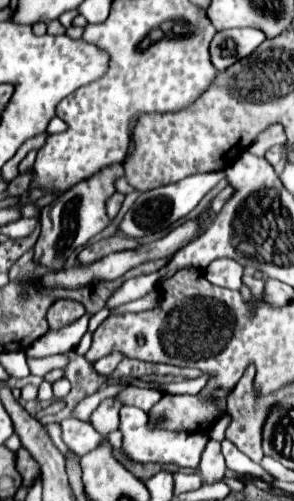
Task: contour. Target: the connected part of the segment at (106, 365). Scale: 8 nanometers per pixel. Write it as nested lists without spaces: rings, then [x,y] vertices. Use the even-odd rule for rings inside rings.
[[[114,352],[114,354],[108,354],[108,356],[100,358],[98,362],[94,362],[94,368],[96,368],[96,372],[98,372],[98,374],[108,376],[108,374],[112,374],[112,372],[114,372],[114,368],[118,366],[118,362],[120,362],[120,354],[118,354],[118,352]]]

